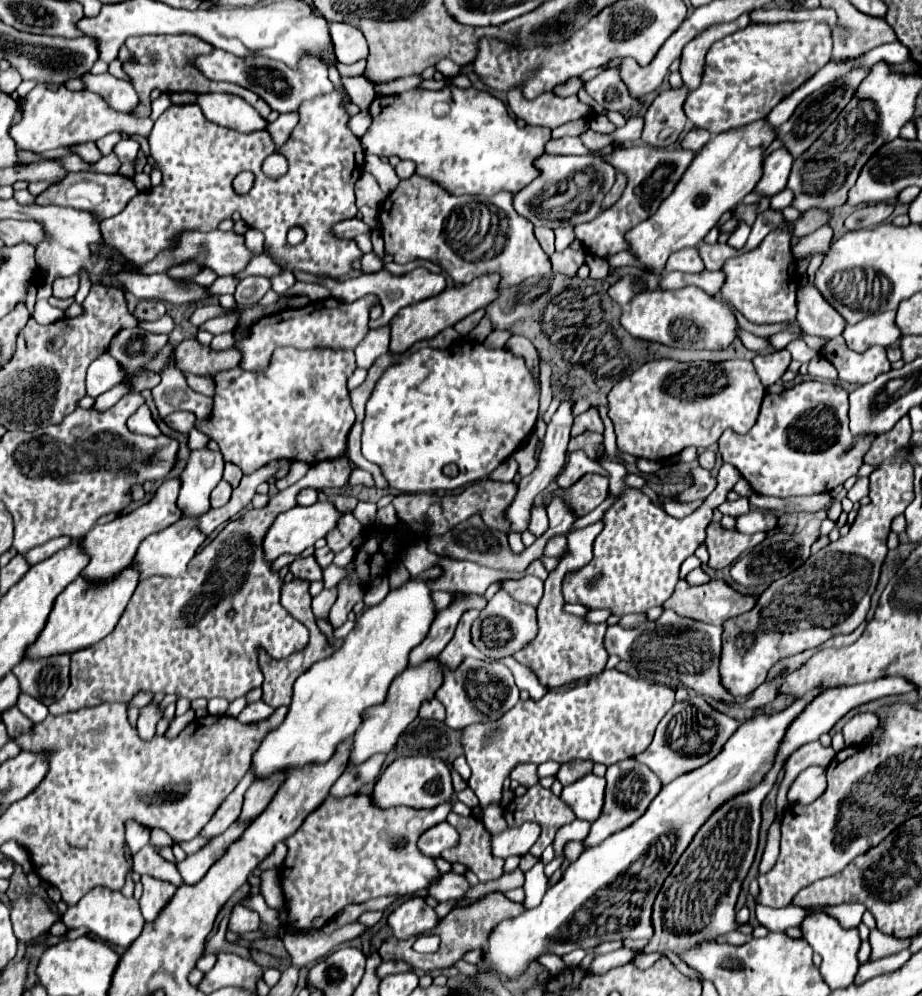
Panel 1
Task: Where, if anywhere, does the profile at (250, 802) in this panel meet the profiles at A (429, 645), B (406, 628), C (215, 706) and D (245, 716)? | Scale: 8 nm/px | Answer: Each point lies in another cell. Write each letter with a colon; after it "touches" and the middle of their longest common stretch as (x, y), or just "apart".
A: apart
B: touches (271, 774)
C: apart
D: apart

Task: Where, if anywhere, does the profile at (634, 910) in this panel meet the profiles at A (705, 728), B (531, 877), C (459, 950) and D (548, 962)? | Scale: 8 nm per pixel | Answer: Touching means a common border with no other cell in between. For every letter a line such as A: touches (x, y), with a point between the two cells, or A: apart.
A: touches (704, 763)
B: touches (539, 902)
C: touches (500, 923)
D: touches (549, 952)

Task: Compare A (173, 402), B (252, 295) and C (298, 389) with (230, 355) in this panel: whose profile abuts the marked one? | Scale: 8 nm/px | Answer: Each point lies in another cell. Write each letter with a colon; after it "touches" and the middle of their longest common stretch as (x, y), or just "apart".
A: touches (177, 366)
B: apart
C: touches (226, 369)

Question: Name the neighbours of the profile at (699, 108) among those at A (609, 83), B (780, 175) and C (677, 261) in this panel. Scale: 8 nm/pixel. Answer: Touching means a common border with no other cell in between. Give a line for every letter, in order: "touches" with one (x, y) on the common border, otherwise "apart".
A: apart
B: apart
C: apart

